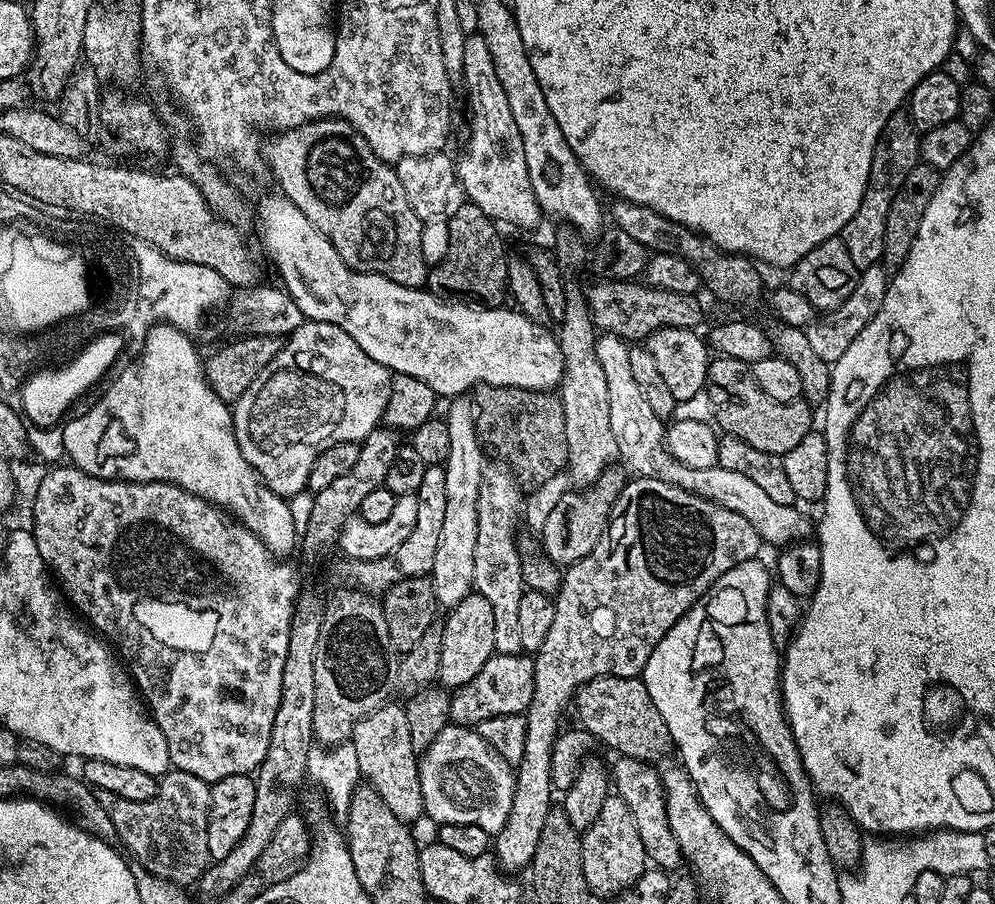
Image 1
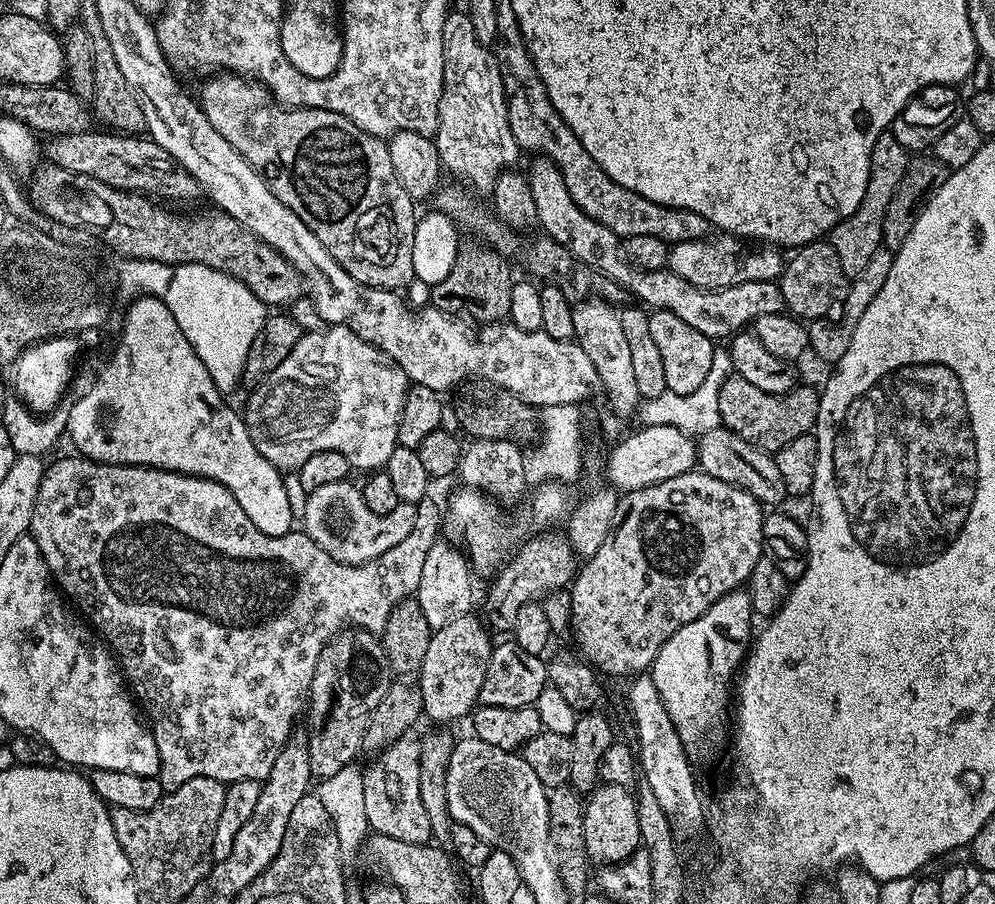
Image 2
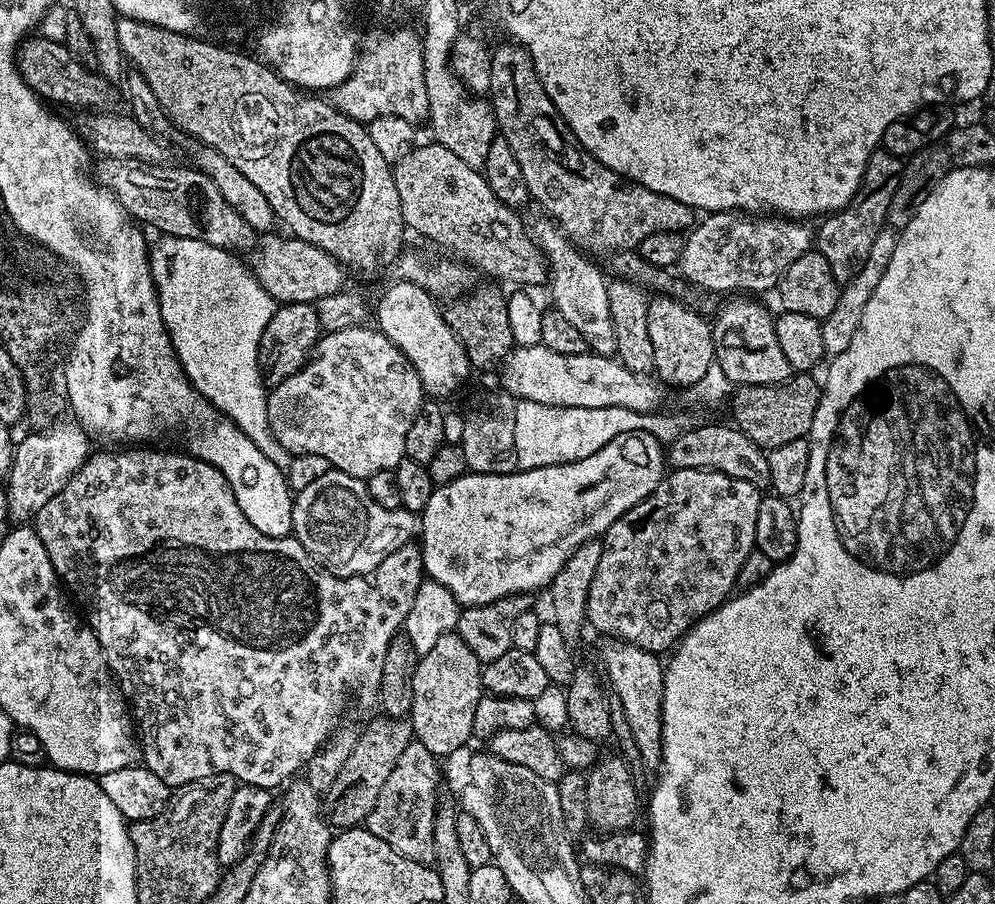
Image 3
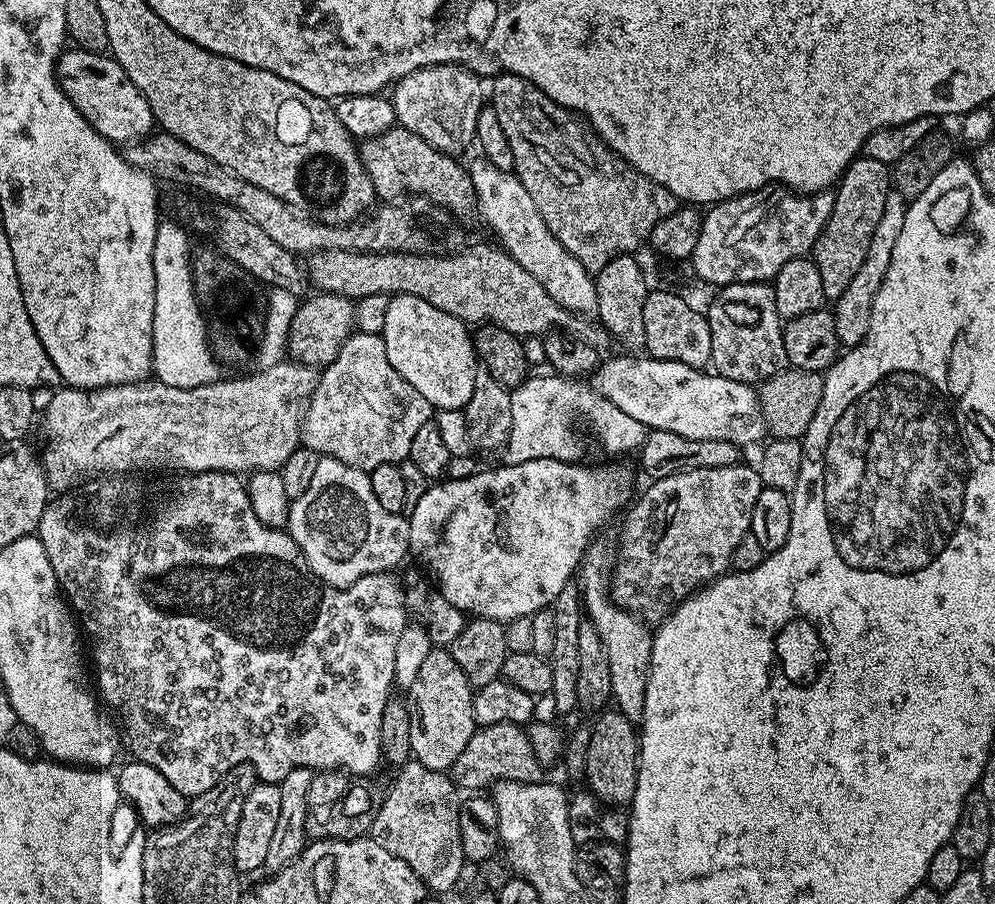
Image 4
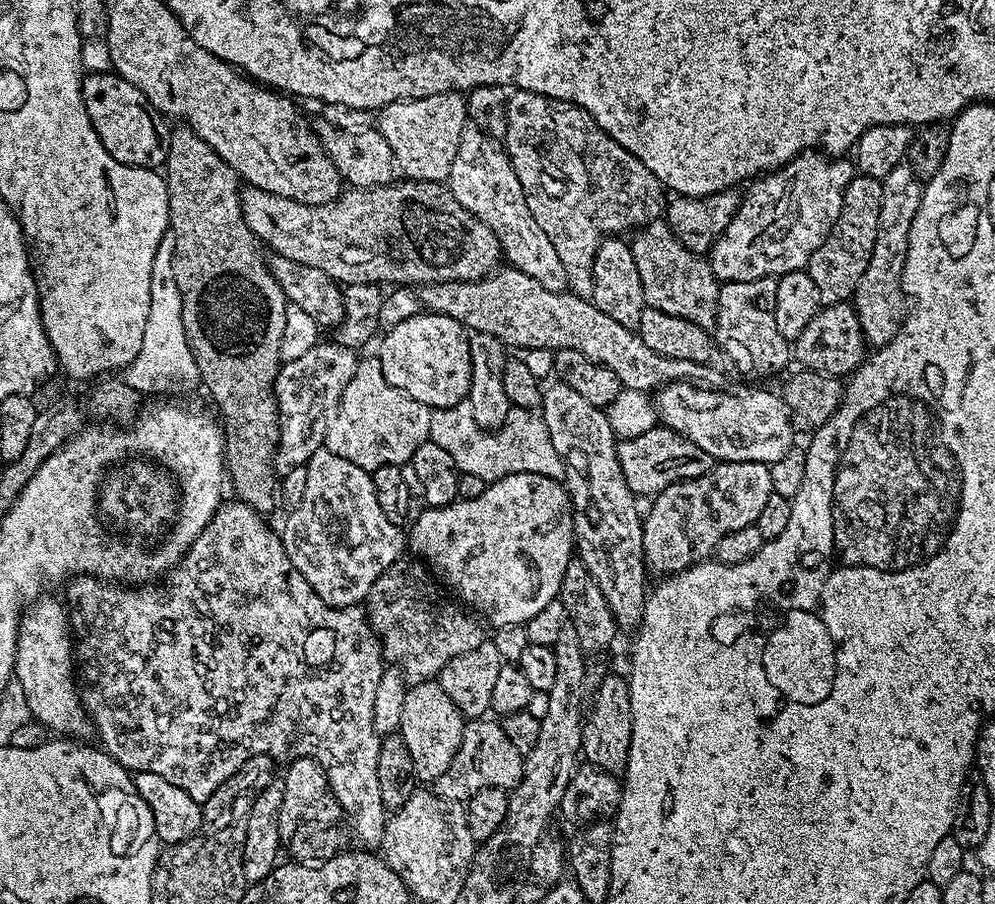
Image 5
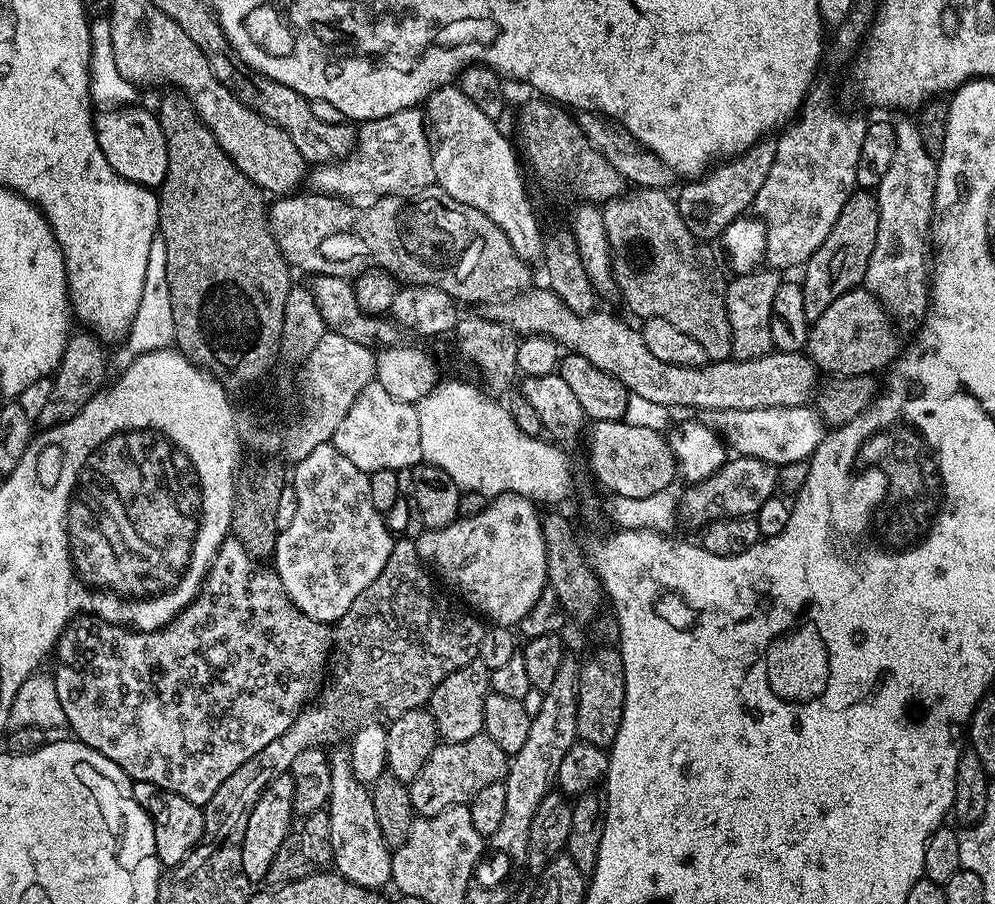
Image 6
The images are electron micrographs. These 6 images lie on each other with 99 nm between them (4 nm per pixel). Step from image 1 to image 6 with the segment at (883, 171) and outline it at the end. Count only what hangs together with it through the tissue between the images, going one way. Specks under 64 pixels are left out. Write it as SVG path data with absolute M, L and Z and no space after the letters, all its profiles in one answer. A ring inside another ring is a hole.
M857 190L846 206L842 206L842 214L838 214L834 230L826 234L826 242L822 242L822 246L818 246L807 264L803 265L802 287L809 322L817 320L834 298L863 285L870 254L874 254L874 238L878 238L878 202L871 191Z

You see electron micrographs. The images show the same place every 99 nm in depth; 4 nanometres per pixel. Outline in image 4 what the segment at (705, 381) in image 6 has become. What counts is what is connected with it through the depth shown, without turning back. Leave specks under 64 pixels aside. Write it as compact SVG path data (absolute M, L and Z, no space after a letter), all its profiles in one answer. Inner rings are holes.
M480 244L476 252L457 250L442 256L425 256L419 252L314 252L307 257L306 276L311 283L313 280L317 284L320 292L347 296L353 302L370 294L382 294L389 298L413 295L463 320L468 326L493 324L521 338L543 337L550 332L567 330L590 344L599 345L600 339L605 339L606 333L599 323L588 324L592 322L568 312L558 302L554 302L554 298L542 290L534 274L526 274L526 270L522 270L522 266L518 266L518 262L514 262L514 258L502 247L492 244Z

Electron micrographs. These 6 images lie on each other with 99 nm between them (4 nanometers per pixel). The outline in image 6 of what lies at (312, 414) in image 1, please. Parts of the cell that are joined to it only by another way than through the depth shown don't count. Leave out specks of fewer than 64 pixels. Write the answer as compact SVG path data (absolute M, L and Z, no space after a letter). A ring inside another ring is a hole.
M377 382L370 383L358 394L354 406L350 406L350 414L342 418L330 443L346 454L358 470L369 474L378 470L413 469L422 460L416 404L396 401Z

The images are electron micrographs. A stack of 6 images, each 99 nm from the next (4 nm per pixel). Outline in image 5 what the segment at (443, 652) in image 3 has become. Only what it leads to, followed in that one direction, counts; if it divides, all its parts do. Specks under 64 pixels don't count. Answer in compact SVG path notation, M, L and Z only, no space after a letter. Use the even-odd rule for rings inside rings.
M435 679L413 683L405 691L398 733L405 740L406 748L410 752L413 760L412 774L417 781L433 782L446 772L454 754L458 754L465 723L466 718L458 710L458 706L450 702L446 690L442 690L442 686Z

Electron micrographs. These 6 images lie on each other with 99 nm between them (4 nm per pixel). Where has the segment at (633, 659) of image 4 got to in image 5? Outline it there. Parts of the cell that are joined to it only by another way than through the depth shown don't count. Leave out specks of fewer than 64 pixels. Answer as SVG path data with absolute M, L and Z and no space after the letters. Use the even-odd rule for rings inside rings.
M559 382L549 383L540 397L539 415L550 430L550 442L558 450L562 465L562 483L568 490L572 506L572 534L575 555L590 570L590 578L598 582L602 598L610 606L617 629L635 630L644 613L646 565L642 534L642 512L636 509L637 497L626 486L626 478L618 462L618 437L610 426L607 411L594 402L586 402L582 394Z

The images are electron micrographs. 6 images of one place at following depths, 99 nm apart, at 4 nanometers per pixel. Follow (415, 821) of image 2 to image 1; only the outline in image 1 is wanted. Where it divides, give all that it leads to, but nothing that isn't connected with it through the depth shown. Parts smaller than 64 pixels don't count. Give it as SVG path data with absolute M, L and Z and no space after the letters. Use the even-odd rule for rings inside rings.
M389 702L381 708L375 708L369 716L356 723L351 741L358 754L361 777L376 791L378 798L386 802L390 814L405 822L421 819L424 816L424 803L420 785L420 765L414 742L410 742L410 722L406 722L405 705Z

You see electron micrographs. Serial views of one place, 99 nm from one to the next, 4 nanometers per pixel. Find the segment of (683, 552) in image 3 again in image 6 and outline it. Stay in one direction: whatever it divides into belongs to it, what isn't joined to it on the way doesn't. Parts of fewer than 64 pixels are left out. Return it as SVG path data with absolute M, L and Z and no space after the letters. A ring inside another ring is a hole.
M736 456L728 458L713 476L685 487L684 497L678 500L678 516L695 530L703 529L711 520L752 516L777 491L778 468L758 458Z

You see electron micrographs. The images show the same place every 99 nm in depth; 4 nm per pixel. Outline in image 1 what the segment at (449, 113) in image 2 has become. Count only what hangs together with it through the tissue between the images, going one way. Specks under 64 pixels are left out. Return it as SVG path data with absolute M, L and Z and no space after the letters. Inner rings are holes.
M479 34L469 35L465 42L465 62L462 83L472 88L468 92L468 108L472 111L472 125L468 128L468 149L464 157L459 157L456 165L456 179L459 187L464 187L467 199L478 210L485 212L491 220L501 225L513 224L516 228L536 228L542 221L542 213L538 206L538 198L534 198L534 190L530 186L530 174L526 174L526 153L522 151L522 134L518 134L518 126L514 123L514 114L510 114L510 102L506 90L498 82L498 74L494 70L494 62L490 58L490 50Z

